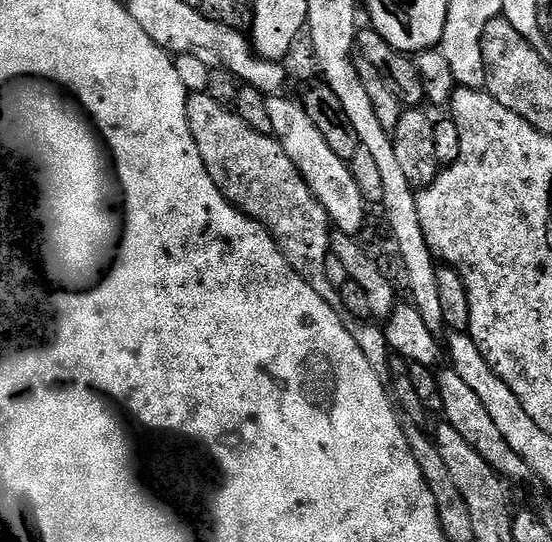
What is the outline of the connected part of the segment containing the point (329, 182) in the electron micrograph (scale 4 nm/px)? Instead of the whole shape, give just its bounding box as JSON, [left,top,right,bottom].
[268,93,368,236]

